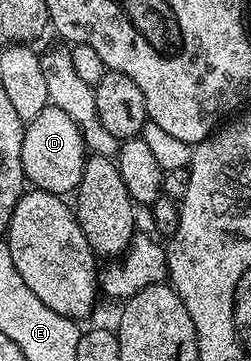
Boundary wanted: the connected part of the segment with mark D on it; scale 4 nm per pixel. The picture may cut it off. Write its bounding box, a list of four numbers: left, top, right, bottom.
[22,105,85,197]

